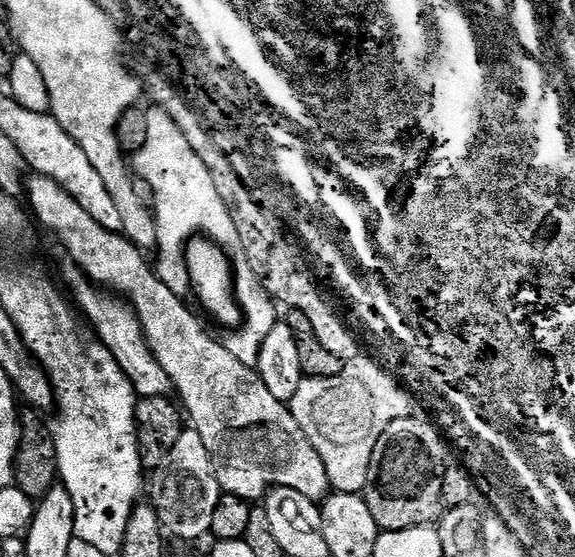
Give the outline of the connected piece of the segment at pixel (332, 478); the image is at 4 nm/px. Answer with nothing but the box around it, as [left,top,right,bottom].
[289,353,413,494]

